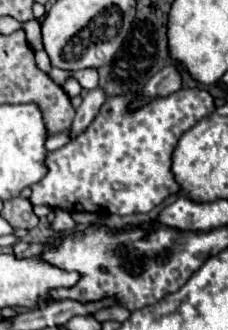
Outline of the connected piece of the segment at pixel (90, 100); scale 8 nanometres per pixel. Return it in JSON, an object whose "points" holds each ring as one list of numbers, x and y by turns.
{"points":[[92,89,86,93,82,105,78,107,76,111,76,117,74,117,74,123,72,123,72,131,70,131,70,137,78,137,82,131,86,131,90,127,90,123,96,119,100,107,104,103,104,93,100,89]]}

